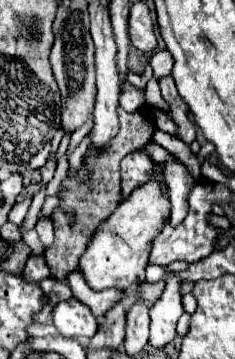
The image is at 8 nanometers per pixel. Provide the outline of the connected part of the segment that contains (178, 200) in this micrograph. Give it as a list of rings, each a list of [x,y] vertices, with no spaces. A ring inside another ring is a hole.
[[[164,163],[166,165],[166,181],[168,181],[168,193],[172,201],[172,215],[170,215],[170,227],[178,227],[184,217],[188,215],[188,197],[194,187],[194,179],[188,173],[188,169],[180,163]]]

